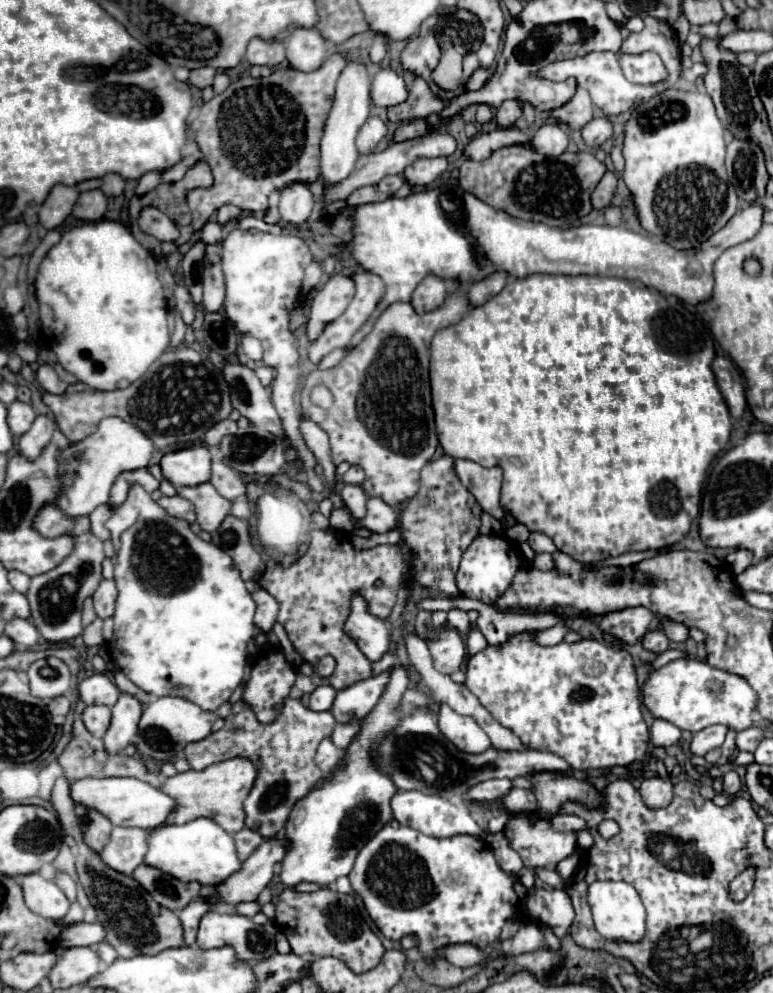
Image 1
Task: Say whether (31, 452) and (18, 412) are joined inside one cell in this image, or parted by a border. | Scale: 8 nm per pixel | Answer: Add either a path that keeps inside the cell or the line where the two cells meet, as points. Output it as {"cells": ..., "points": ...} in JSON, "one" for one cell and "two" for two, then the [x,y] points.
{"cells":"two","points":[[16,439],[31,428],[39,413]]}

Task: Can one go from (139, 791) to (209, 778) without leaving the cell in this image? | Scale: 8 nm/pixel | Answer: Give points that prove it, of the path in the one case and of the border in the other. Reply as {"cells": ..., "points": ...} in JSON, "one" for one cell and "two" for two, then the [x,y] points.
{"cells":"two","points":[[160,788],[165,794],[167,794],[167,796],[173,797],[173,800],[176,801],[176,809],[172,811],[170,815],[168,815],[167,822]]}

